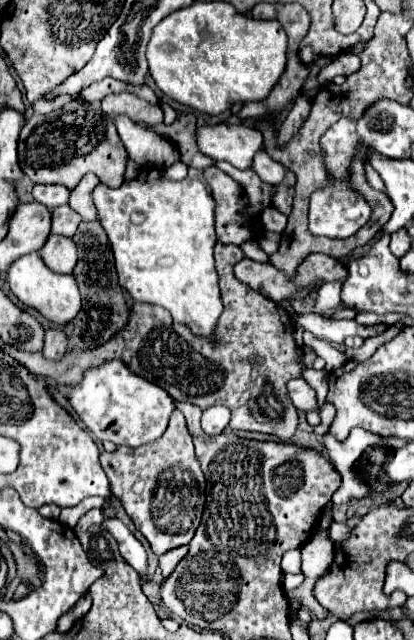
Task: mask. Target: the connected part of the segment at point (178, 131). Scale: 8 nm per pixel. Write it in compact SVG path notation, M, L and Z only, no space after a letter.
M184 112L176 118L174 124L166 126L166 124L158 124L158 126L146 126L150 130L154 130L156 134L168 138L170 142L174 142L178 146L178 152L182 156L182 162L186 166L194 166L204 170L206 166L212 166L212 160L202 156L196 148L194 142L194 130L196 130L196 116L192 112Z

